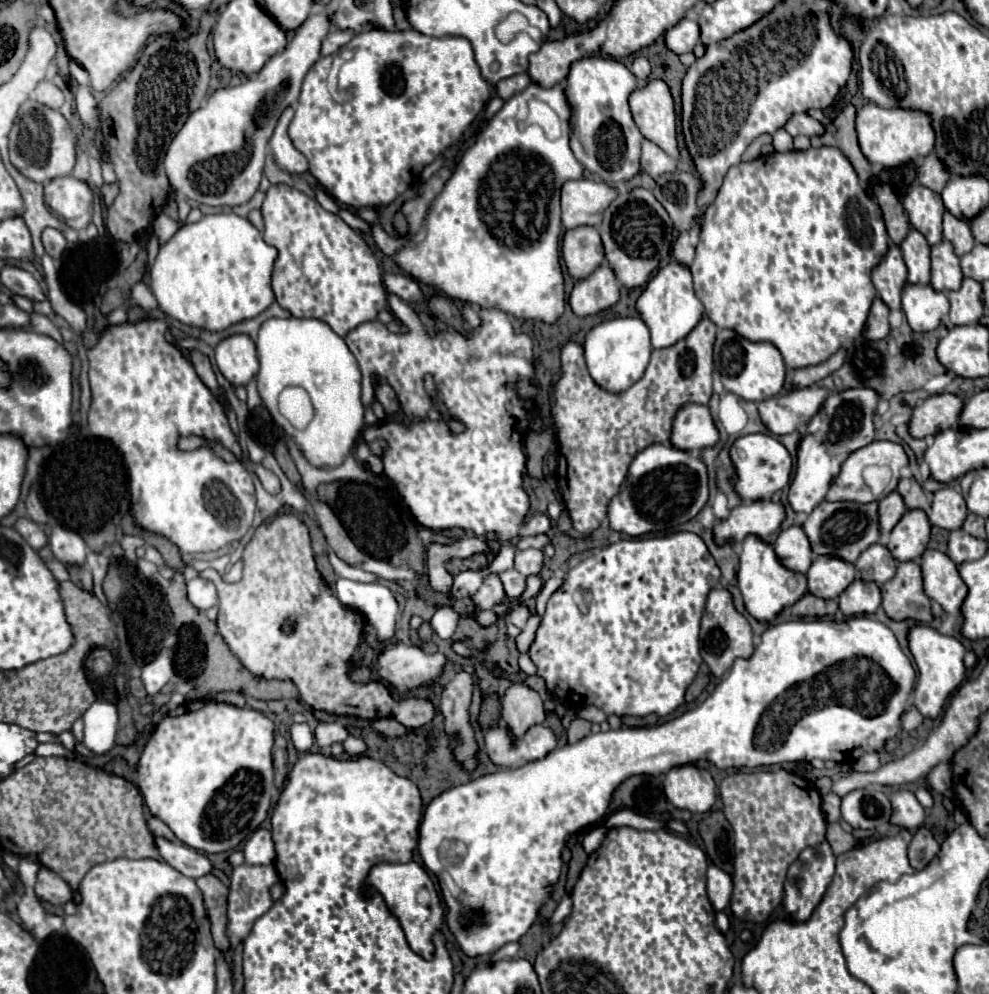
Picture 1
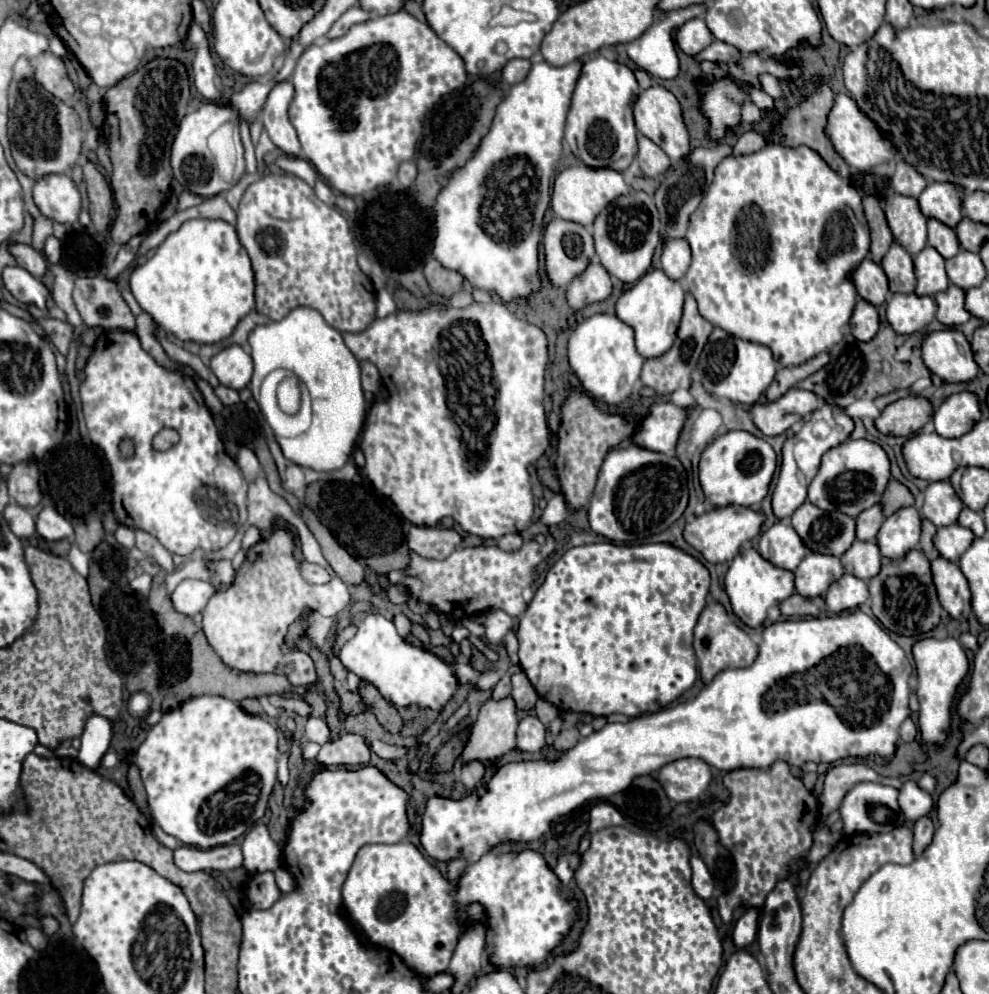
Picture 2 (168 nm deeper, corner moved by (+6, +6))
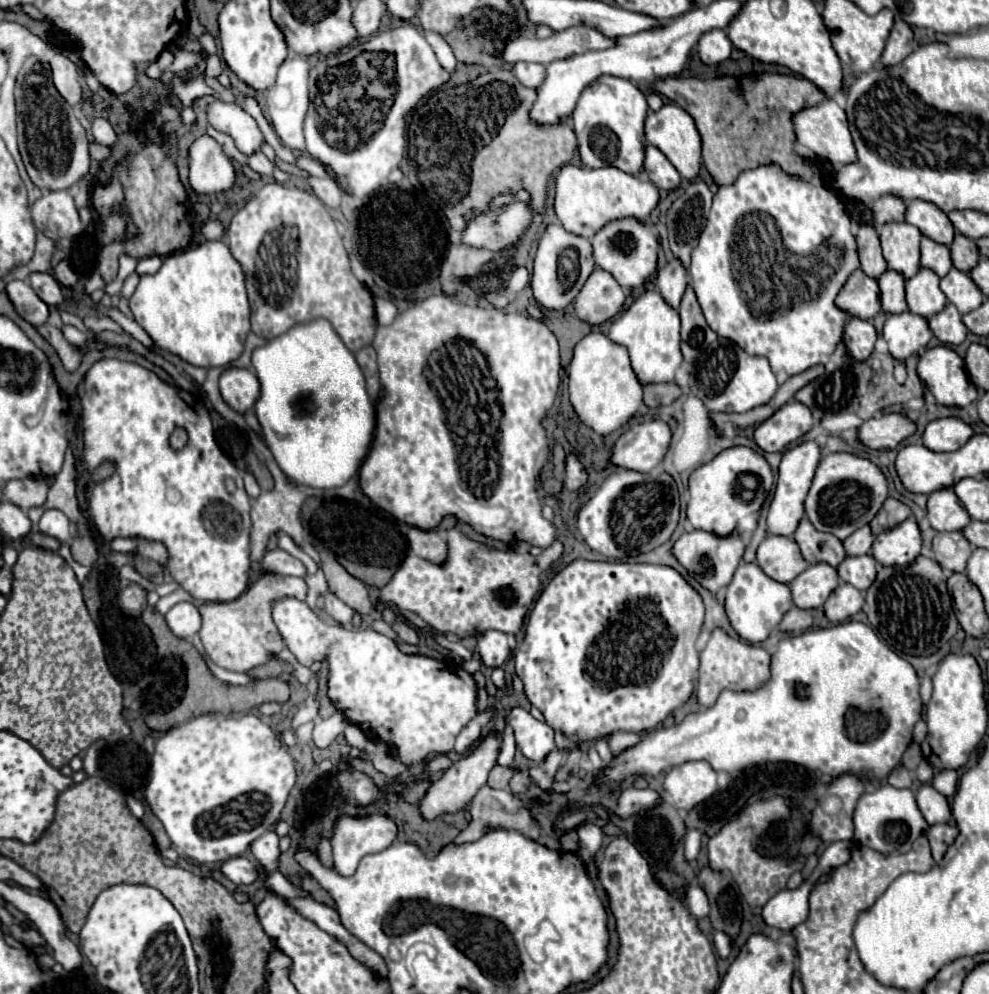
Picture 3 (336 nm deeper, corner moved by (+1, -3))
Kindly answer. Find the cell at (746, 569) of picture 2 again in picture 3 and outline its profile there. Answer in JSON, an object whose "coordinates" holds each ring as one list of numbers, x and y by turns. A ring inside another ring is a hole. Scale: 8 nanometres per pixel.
{"coordinates":[[741,563,733,575,733,581,727,589,725,609,727,617,733,625,733,629,739,633,741,639,749,643,759,643,769,637,769,633,781,623,781,617,793,607,789,585,777,583,775,579,769,579,757,563]]}

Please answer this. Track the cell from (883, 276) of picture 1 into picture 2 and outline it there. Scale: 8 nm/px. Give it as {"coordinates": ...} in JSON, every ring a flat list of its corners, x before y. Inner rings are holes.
{"coordinates":[[864,258,860,262,860,266,850,274,850,280,856,292,872,306,880,306,882,302,886,302,890,294,888,278,884,278,884,270,880,270,880,264,872,262,870,258]]}

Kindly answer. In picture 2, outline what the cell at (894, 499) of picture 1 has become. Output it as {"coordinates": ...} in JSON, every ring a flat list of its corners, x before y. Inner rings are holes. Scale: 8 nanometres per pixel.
{"coordinates":[[880,504,864,510,858,518,856,518,856,540,866,540,872,542,880,530,884,522,884,516,880,514]]}

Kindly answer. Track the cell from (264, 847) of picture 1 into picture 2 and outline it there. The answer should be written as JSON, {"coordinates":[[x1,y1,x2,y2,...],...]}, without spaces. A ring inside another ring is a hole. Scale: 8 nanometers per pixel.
{"coordinates":[[258,824,246,834,242,842,242,854,244,854,244,868,250,874,260,874,266,870,274,872,280,866,280,848,270,838,266,824]]}

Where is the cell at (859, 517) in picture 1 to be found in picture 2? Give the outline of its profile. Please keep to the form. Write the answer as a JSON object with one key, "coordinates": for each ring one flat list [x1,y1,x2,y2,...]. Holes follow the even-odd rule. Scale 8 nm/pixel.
{"coordinates":[[804,502,792,514,792,528,798,532,802,542,818,554,842,556,844,550,856,540,856,522,846,514,828,514,816,510,810,502]]}

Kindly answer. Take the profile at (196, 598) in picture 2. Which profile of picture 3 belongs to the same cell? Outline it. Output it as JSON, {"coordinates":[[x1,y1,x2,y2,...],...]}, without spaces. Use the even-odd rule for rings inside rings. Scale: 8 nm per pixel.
{"coordinates":[[177,603,165,615,169,629,183,639,191,639,201,629,201,613,195,603]]}

